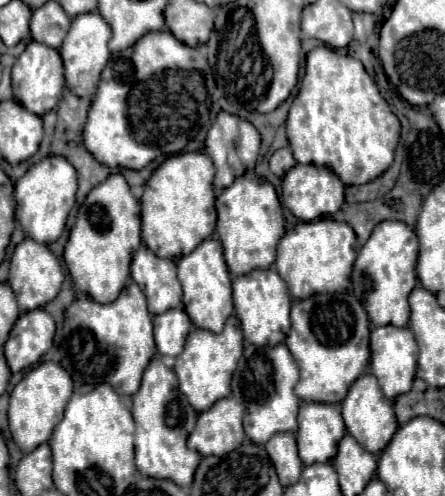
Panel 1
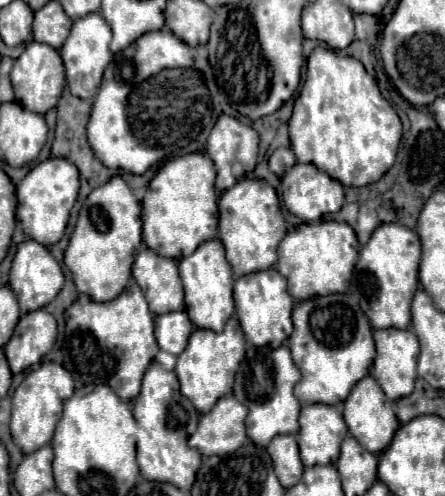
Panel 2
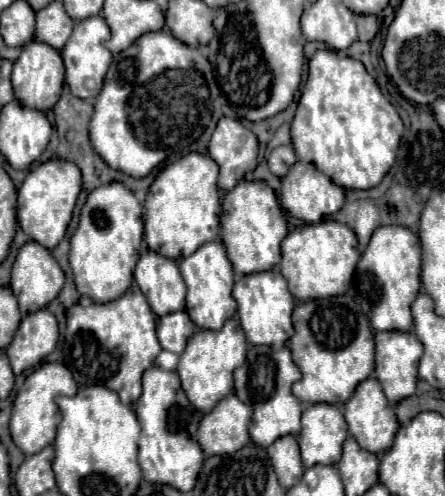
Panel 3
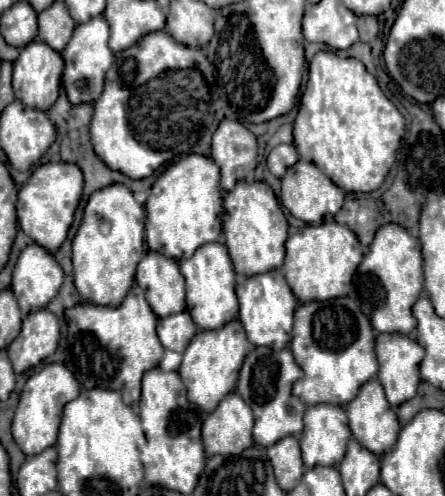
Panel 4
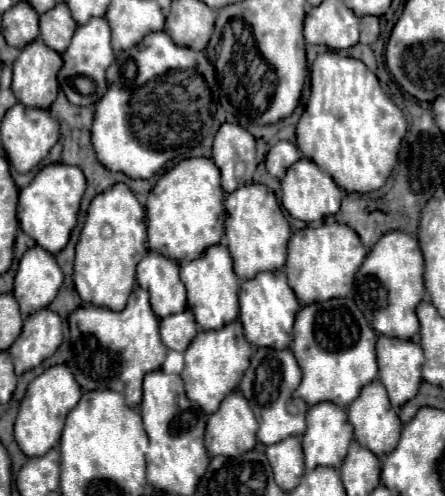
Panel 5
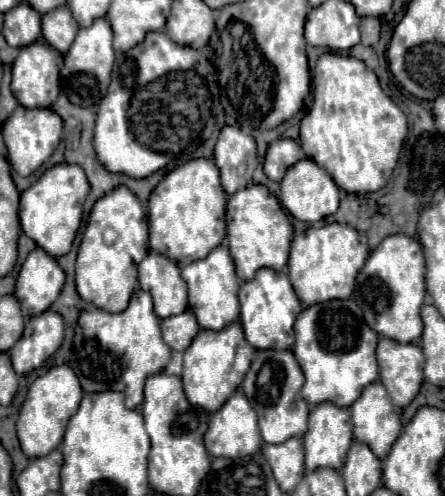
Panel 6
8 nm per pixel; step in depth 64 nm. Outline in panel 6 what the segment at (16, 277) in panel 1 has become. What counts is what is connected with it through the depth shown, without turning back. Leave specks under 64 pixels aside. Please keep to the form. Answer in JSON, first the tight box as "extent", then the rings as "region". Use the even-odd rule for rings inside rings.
{"extent":[14,248,64,318],"region":[[[42,248],[32,250],[20,268],[14,292],[22,306],[22,314],[30,318],[48,310],[62,292],[64,280],[64,270],[50,254]]]}

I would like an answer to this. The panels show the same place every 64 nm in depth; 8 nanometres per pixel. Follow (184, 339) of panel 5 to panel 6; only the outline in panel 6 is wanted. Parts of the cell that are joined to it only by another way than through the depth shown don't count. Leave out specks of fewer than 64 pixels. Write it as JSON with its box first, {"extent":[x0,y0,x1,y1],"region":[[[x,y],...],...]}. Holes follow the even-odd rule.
{"extent":[162,310,198,352],"region":[[[190,310],[162,320],[162,338],[174,352],[184,352],[198,330],[198,320]]]}

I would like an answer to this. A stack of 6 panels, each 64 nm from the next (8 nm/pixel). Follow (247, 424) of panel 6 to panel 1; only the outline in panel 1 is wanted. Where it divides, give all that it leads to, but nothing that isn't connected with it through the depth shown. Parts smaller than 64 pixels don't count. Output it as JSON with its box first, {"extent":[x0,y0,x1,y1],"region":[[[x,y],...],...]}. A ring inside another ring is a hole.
{"extent":[188,398,244,456],"region":[[[234,398],[218,400],[208,412],[198,416],[194,432],[188,436],[188,448],[202,456],[224,456],[236,450],[244,440],[244,406]]]}

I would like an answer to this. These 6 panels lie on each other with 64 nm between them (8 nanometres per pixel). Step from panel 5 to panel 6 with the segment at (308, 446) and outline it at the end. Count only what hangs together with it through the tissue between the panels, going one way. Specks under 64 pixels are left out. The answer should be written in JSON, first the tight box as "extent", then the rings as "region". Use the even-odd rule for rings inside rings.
{"extent":[304,404,352,472],"region":[[[318,404],[310,408],[308,418],[308,432],[304,436],[304,452],[306,452],[306,472],[316,468],[334,468],[340,470],[344,466],[344,456],[352,444],[352,424],[350,424],[350,410],[336,408],[334,404]]]}

